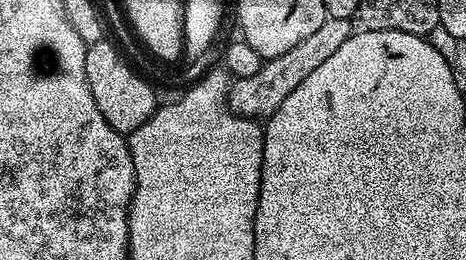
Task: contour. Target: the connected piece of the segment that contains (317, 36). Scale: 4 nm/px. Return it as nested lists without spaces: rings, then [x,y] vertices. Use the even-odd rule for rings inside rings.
[[[328,17],[322,27],[318,27],[318,31],[312,32],[307,39],[302,39],[298,47],[290,47],[290,51],[285,51],[282,55],[267,58],[264,66],[256,74],[250,75],[250,79],[233,80],[228,90],[229,109],[239,117],[272,117],[274,111],[278,111],[278,107],[282,107],[282,103],[290,96],[290,91],[294,91],[294,87],[298,87],[298,83],[302,83],[302,79],[306,79],[306,75],[310,75],[314,67],[326,63],[326,59],[330,59],[330,55],[334,55],[334,51],[338,51],[338,47],[342,47],[342,43],[352,37],[352,24],[349,19]]]

